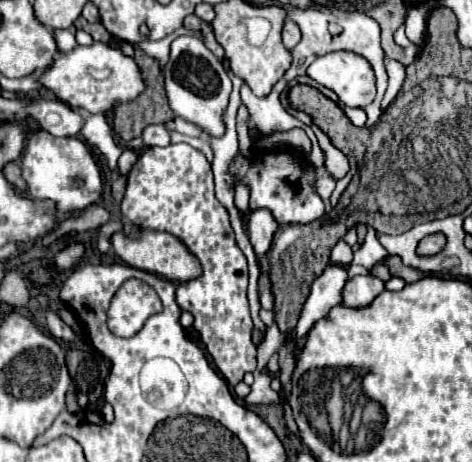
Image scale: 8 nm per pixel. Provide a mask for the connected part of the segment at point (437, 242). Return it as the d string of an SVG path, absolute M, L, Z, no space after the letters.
M436 232L436 234L428 234L428 236L424 236L424 238L420 240L420 244L418 244L418 248L416 248L416 254L422 256L422 258L426 258L426 256L434 256L434 254L442 252L444 242L446 242L446 240L444 240L444 236L442 236L440 232Z

